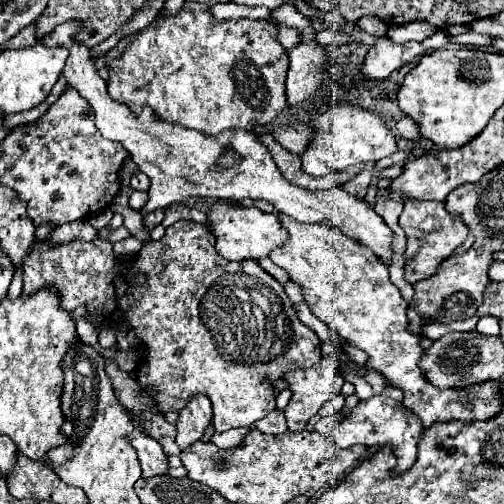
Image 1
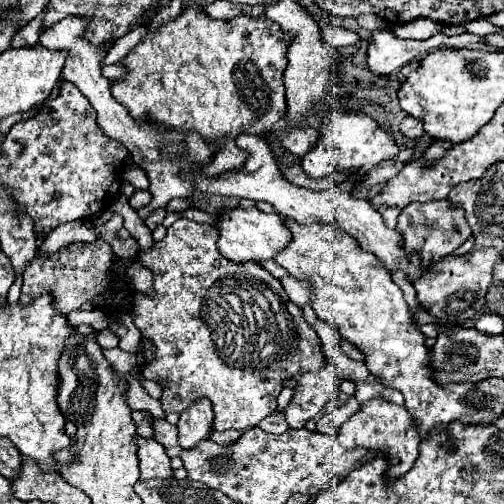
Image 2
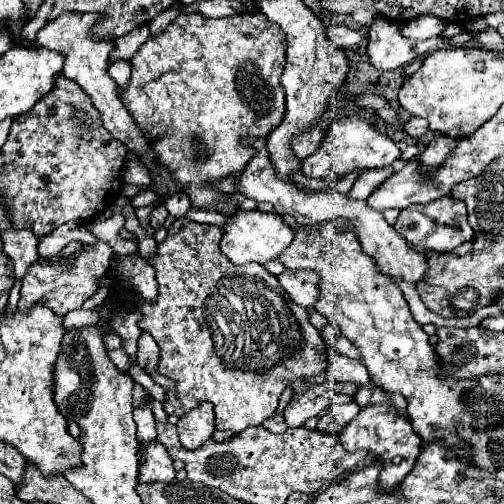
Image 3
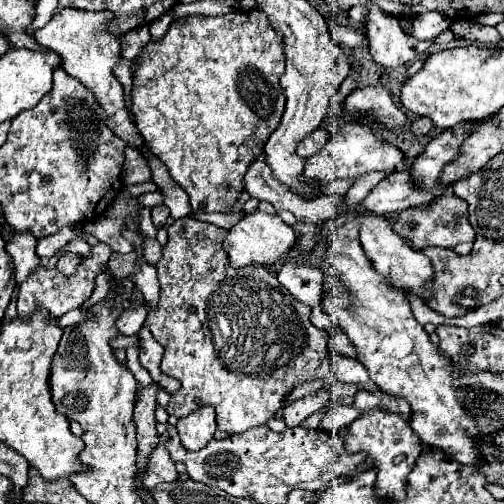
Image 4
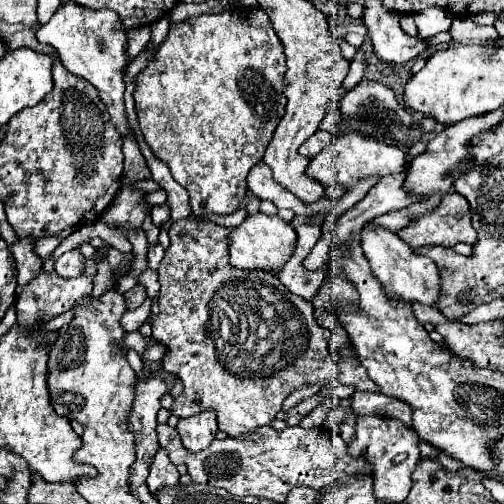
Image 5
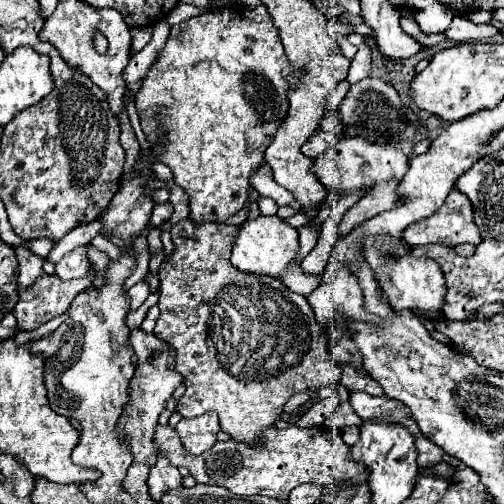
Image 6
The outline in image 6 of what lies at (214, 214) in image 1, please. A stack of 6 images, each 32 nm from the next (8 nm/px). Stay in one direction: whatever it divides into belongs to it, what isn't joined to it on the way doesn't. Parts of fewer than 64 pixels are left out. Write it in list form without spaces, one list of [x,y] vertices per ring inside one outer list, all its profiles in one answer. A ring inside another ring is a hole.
[[[260,214],[254,220],[246,220],[238,226],[236,240],[232,246],[230,264],[236,266],[242,272],[254,272],[254,274],[268,274],[274,278],[282,278],[288,264],[298,252],[298,232],[288,226],[278,216],[264,216]]]

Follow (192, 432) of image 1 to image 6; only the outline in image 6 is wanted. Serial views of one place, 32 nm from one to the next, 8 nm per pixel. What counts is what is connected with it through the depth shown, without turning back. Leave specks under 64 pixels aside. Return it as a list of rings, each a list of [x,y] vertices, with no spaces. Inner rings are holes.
[[[206,412],[204,416],[182,418],[176,424],[176,432],[190,454],[202,454],[216,442],[216,434],[220,432],[218,416],[214,412]]]

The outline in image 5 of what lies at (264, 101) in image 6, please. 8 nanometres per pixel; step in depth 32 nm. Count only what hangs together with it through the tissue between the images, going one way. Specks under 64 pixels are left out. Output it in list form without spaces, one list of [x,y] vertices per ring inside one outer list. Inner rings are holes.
[[[234,8],[222,14],[194,16],[170,24],[166,40],[152,52],[152,60],[134,80],[134,110],[140,132],[172,172],[172,178],[190,194],[192,216],[206,212],[230,214],[238,210],[246,194],[246,176],[262,160],[276,124],[280,122],[286,96],[282,78],[286,74],[284,48],[262,8]]]

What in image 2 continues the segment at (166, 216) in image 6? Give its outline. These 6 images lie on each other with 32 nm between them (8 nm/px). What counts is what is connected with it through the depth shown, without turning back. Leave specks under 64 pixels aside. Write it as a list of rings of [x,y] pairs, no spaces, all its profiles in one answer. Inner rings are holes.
[[[158,208],[158,210],[154,210],[154,212],[150,212],[150,216],[144,220],[144,224],[150,228],[150,230],[154,230],[156,226],[160,226],[162,224],[162,220],[166,218],[166,208]]]

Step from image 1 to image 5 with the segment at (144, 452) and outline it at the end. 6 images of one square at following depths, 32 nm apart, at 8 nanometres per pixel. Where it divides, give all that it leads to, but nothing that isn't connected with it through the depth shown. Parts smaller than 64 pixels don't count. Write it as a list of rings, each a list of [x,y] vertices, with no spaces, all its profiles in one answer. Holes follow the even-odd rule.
[[[158,448],[158,452],[154,454],[146,484],[150,488],[150,492],[158,492],[162,486],[174,486],[178,482],[180,474],[176,470],[176,466],[170,462],[168,452],[164,448]]]

